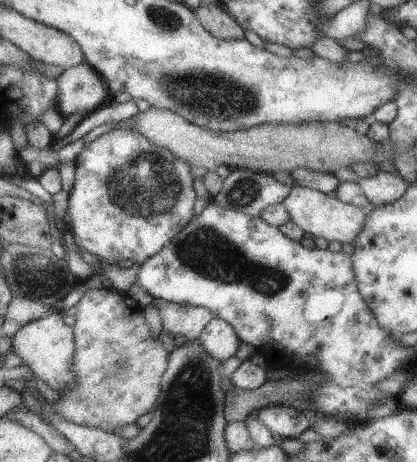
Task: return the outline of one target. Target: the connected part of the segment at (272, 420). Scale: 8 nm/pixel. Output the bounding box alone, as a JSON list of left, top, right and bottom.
[258,405,313,439]

